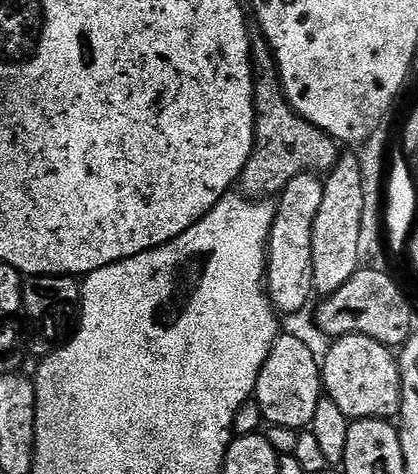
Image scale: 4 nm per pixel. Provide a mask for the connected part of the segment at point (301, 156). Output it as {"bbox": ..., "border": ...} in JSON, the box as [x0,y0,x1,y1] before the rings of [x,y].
{"bbox":[240,22,340,198],"border":[[[256,22],[249,25],[249,30],[250,65],[254,67],[254,145],[252,146],[252,154],[242,171],[240,188],[247,197],[270,198],[281,193],[282,188],[288,186],[288,182],[292,182],[292,178],[296,178],[300,174],[305,172],[325,174],[329,172],[338,160],[340,148],[333,136],[320,130],[312,122],[308,122],[286,101],[286,94],[282,90],[282,80],[278,77],[278,63],[266,40],[264,30]]]}

